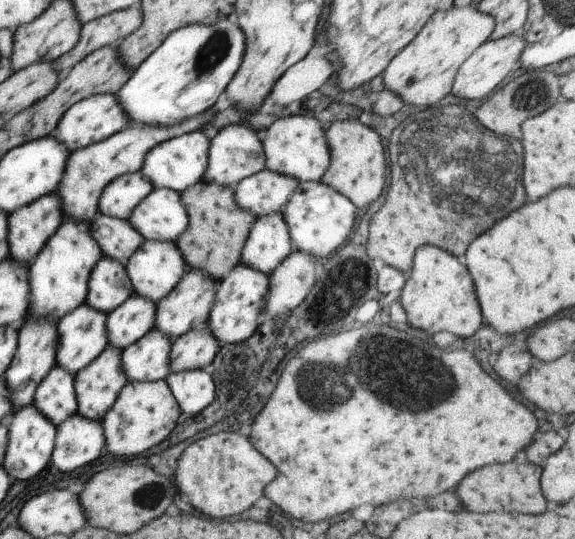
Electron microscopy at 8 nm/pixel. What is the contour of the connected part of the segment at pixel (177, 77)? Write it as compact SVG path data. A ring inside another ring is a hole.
M233 17L214 24L194 23L176 29L115 93L131 124L168 126L203 113L224 98L228 83L242 62L244 31Z

